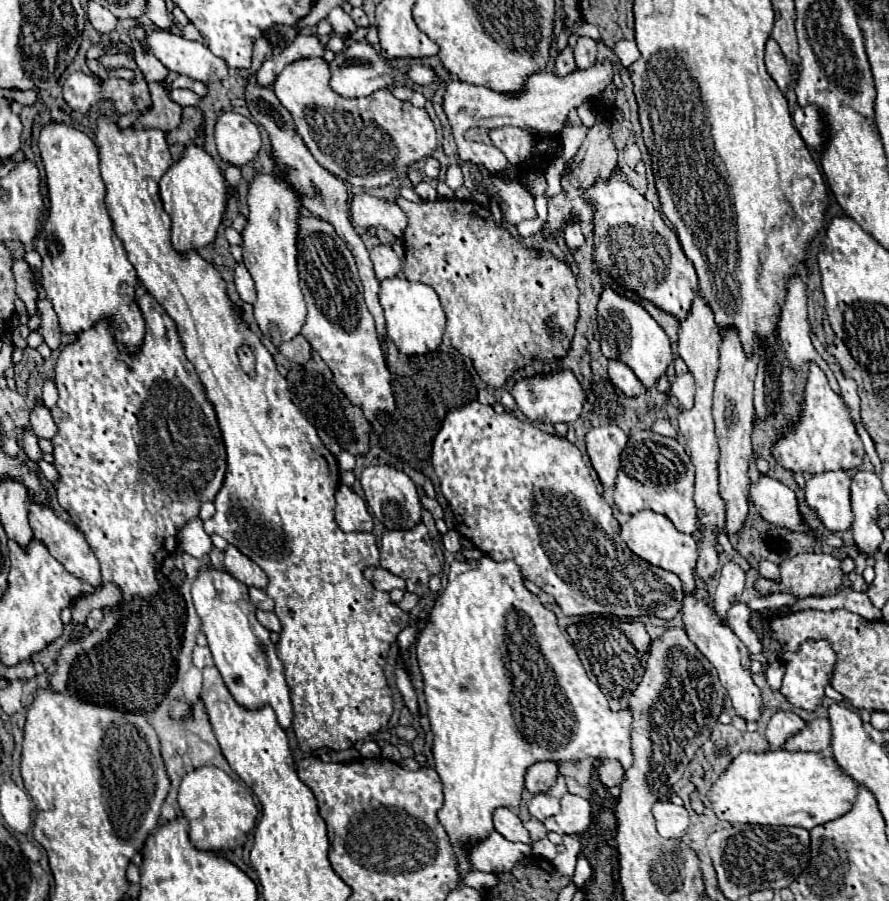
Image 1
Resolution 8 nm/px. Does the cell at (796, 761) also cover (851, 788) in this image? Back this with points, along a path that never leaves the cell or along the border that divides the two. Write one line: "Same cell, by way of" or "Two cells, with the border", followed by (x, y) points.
Same cell, by way of (806, 770), (838, 783)

